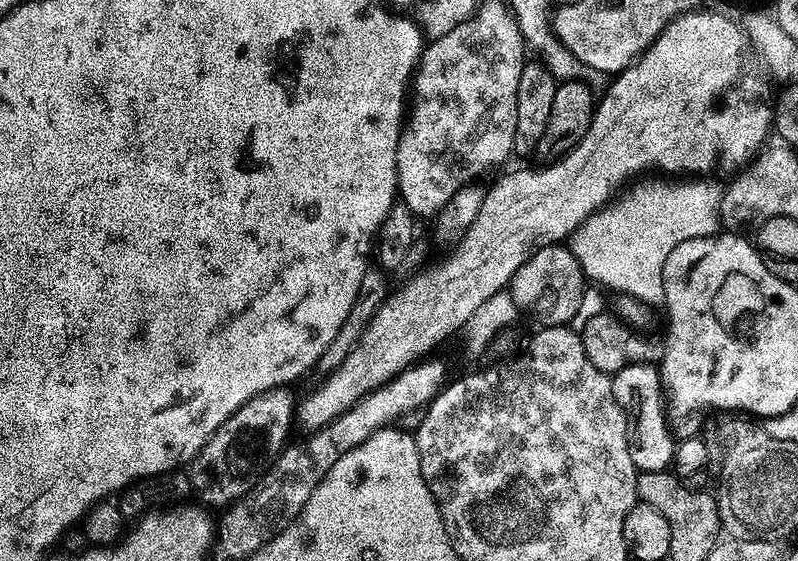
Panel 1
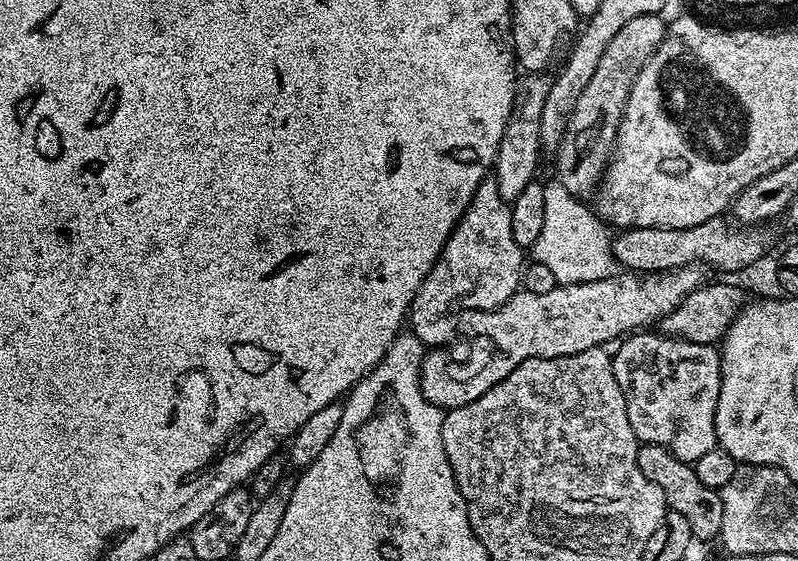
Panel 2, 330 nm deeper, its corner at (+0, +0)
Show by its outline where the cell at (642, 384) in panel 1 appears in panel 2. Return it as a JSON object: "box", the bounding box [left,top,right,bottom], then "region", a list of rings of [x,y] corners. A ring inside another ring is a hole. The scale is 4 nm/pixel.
{"box":[612,330,720,462],"region":[[[640,330],[622,339],[621,349],[618,350],[616,356],[612,357],[612,365],[614,366],[614,378],[618,378],[618,386],[622,386],[622,394],[626,398],[626,414],[630,418],[630,426],[634,430],[637,441],[662,446],[673,452],[679,460],[689,462],[695,462],[698,458],[702,458],[702,454],[707,454],[711,448],[717,447],[714,418],[718,410],[718,394],[720,393],[720,353],[713,345],[678,340],[675,336],[666,336],[656,330]]]}

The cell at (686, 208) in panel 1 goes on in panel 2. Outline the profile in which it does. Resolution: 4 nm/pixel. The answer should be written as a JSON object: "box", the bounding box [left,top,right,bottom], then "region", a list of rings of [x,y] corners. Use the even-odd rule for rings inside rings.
{"box":[530,179,617,285],"region":[[[558,179],[544,184],[546,194],[546,218],[538,242],[530,249],[533,261],[541,263],[554,274],[557,285],[598,282],[613,275],[617,267],[612,254],[613,233],[583,199],[572,196]]]}

